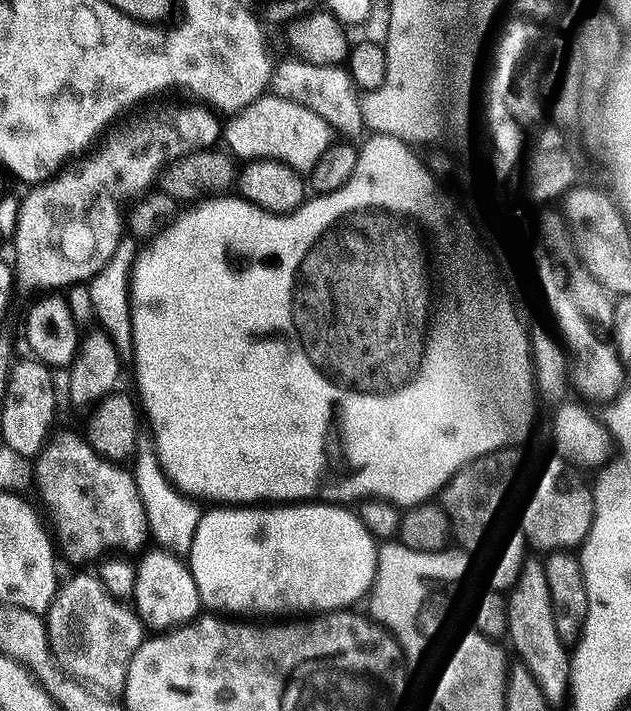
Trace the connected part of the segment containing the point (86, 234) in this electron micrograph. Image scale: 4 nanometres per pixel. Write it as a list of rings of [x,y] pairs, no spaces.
[[[206,106],[192,107],[196,108],[164,112],[161,116],[140,120],[137,124],[130,125],[128,132],[120,132],[117,136],[109,135],[103,141],[104,148],[97,147],[89,151],[86,158],[69,163],[63,172],[53,176],[45,184],[35,185],[29,191],[31,193],[21,199],[14,235],[14,284],[17,289],[44,294],[49,290],[64,290],[60,288],[68,288],[72,283],[84,286],[106,267],[120,240],[126,236],[126,205],[139,201],[145,194],[152,192],[167,165],[183,161],[190,152],[212,150],[221,143],[221,117]]]

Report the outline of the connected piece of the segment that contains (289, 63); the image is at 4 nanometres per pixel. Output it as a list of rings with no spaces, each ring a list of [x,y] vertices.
[[[287,58],[275,65],[272,70],[272,83],[270,85],[271,95],[278,98],[286,98],[290,102],[298,102],[298,106],[306,106],[306,110],[314,110],[314,114],[318,114],[318,118],[324,119],[328,125],[332,127],[333,133],[342,135],[344,138],[352,138],[348,136],[356,136],[362,132],[364,128],[364,119],[360,113],[360,100],[358,99],[357,89],[352,83],[352,77],[348,75],[343,67],[327,68],[326,66],[314,66],[307,64],[295,58]]]

